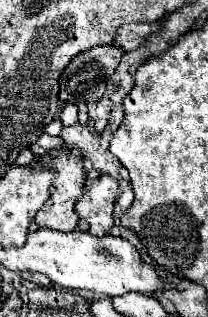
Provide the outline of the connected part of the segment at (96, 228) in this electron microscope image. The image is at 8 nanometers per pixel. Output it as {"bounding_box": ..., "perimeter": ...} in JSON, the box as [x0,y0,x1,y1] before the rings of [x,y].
{"bounding_box":[76,174,118,236],"perimeter":[[[100,174],[96,178],[88,178],[84,182],[84,194],[76,200],[76,214],[80,220],[90,224],[92,236],[108,236],[114,228],[114,202],[118,192],[118,180],[110,174]]]}

